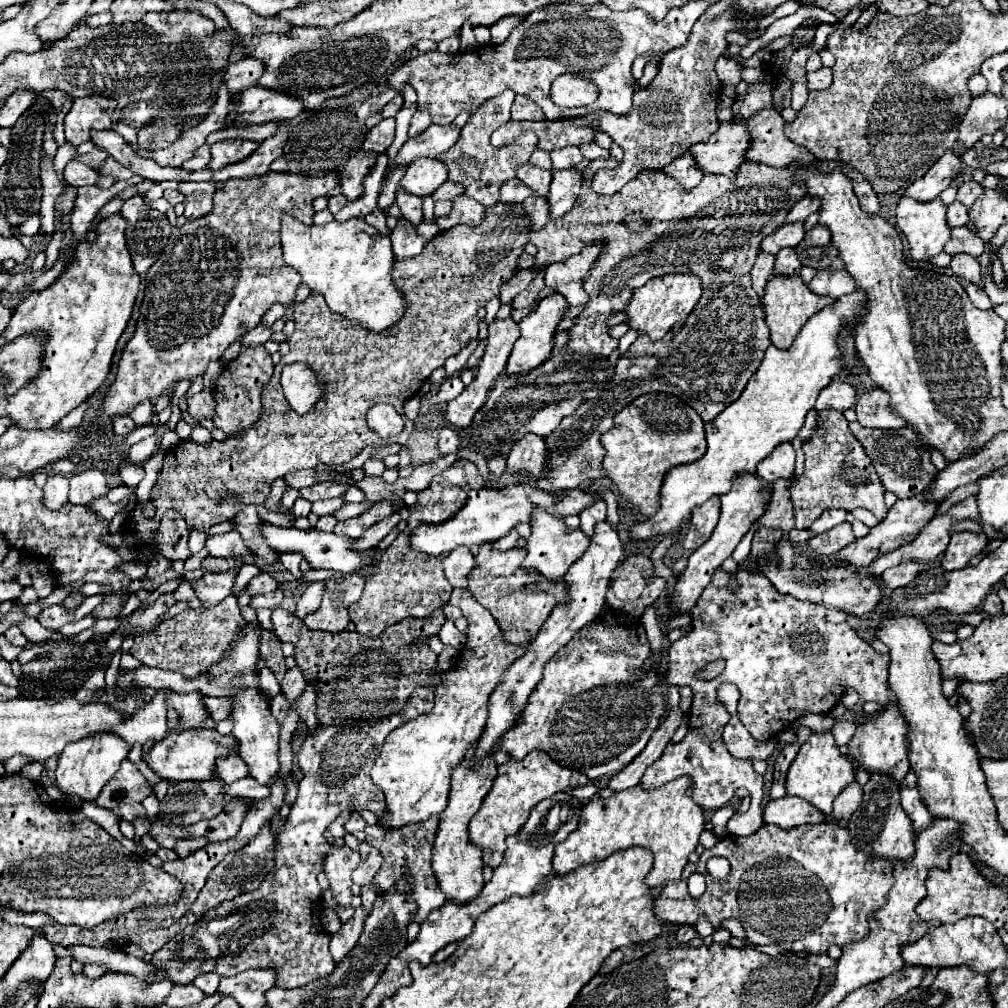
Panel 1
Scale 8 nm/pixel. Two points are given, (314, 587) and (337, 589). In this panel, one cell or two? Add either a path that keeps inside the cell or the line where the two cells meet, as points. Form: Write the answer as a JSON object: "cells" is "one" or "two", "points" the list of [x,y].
{"cells":"two","points":[[303,620],[305,616],[315,612],[321,606],[325,591],[324,583]]}

